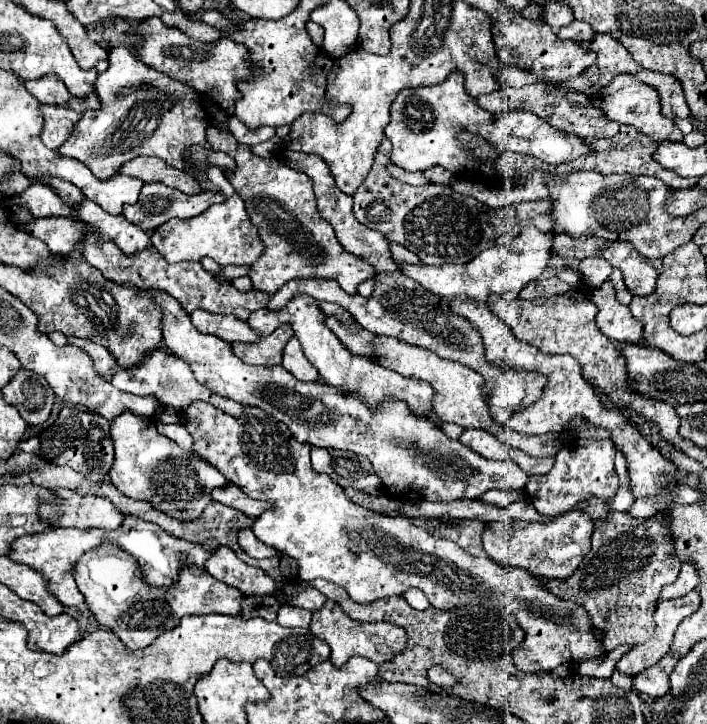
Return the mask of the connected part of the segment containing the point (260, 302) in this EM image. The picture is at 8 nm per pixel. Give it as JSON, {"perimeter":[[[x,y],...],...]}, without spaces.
{"perimeter":[[[98,231],[90,233],[86,237],[84,243],[84,257],[86,261],[96,267],[106,279],[122,283],[122,285],[134,285],[134,287],[144,287],[144,289],[162,289],[166,293],[170,293],[172,297],[176,297],[182,305],[182,309],[186,313],[198,309],[204,309],[208,313],[218,315],[234,315],[240,321],[248,321],[250,313],[254,313],[256,309],[266,307],[270,295],[260,293],[260,291],[238,291],[232,283],[218,283],[208,271],[202,269],[200,263],[176,263],[176,265],[168,265],[164,261],[164,257],[160,257],[160,253],[156,253],[154,247],[148,247],[144,251],[140,251],[136,257],[126,257],[122,255],[122,251],[108,239],[100,239]]]}

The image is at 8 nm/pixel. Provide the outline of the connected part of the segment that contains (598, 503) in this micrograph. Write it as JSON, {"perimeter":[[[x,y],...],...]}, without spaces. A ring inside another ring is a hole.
{"perimeter":[[[590,497],[590,499],[588,499],[588,507],[584,509],[584,513],[588,513],[594,521],[598,521],[598,519],[606,517],[606,513],[610,513],[608,501],[598,499],[598,497]]]}

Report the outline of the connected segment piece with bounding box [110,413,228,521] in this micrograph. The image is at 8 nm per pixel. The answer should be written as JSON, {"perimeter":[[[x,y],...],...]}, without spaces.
{"perimeter":[[[122,413],[112,421],[110,433],[116,451],[110,479],[116,489],[132,499],[150,501],[154,507],[160,507],[162,513],[168,513],[178,521],[192,521],[200,517],[204,507],[212,503],[210,491],[228,483],[216,467],[200,461],[198,457],[190,457],[192,453],[182,451],[174,441],[158,435],[154,419]]]}

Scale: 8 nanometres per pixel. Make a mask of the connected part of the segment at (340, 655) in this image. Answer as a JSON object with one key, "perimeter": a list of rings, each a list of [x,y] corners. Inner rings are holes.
{"perimeter":[[[326,601],[324,607],[320,611],[312,613],[312,623],[310,623],[310,631],[326,641],[332,649],[330,653],[330,661],[336,667],[342,667],[350,657],[358,655],[358,657],[366,657],[376,664],[382,664],[386,661],[392,661],[394,655],[402,653],[406,647],[406,631],[402,627],[390,625],[390,623],[358,623],[352,621],[342,609],[340,605],[336,605],[334,601]]]}

